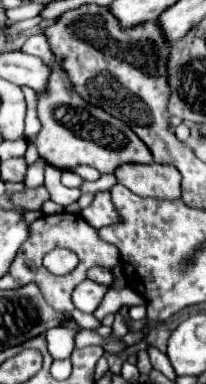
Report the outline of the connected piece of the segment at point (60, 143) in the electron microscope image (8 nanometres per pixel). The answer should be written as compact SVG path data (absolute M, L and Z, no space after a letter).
M32 35L22 45L24 53L30 53L46 65L50 65L50 77L46 83L46 93L38 93L36 113L42 123L38 135L32 139L32 143L38 149L38 155L46 159L52 167L60 171L72 171L78 165L90 165L98 169L100 173L112 173L122 163L152 163L150 149L142 145L138 135L116 117L108 115L100 107L88 105L80 99L78 93L74 93L70 81L66 79L66 73L56 63L54 53L50 51L50 45L44 35Z

